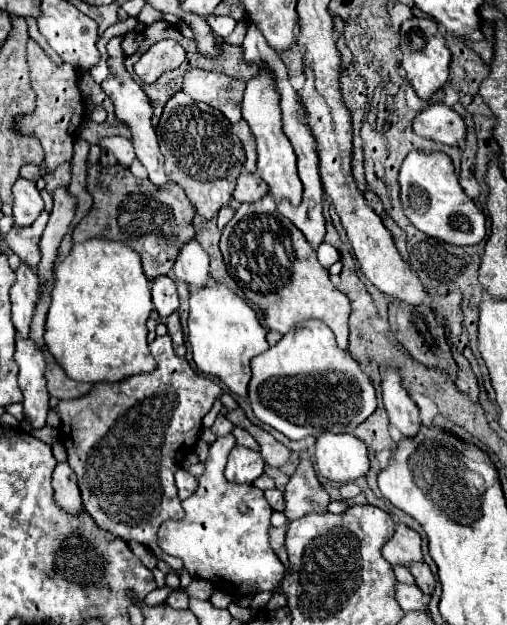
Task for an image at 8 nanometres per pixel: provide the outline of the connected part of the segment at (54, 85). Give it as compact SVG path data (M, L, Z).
M33 40L27 42L27 64L31 70L31 86L37 94L37 108L33 114L23 116L19 120L19 130L21 134L35 134L41 140L41 146L47 156L47 172L51 172L59 164L73 158L75 134L79 124L83 122L85 104L77 88L77 70L69 64L55 66Z

